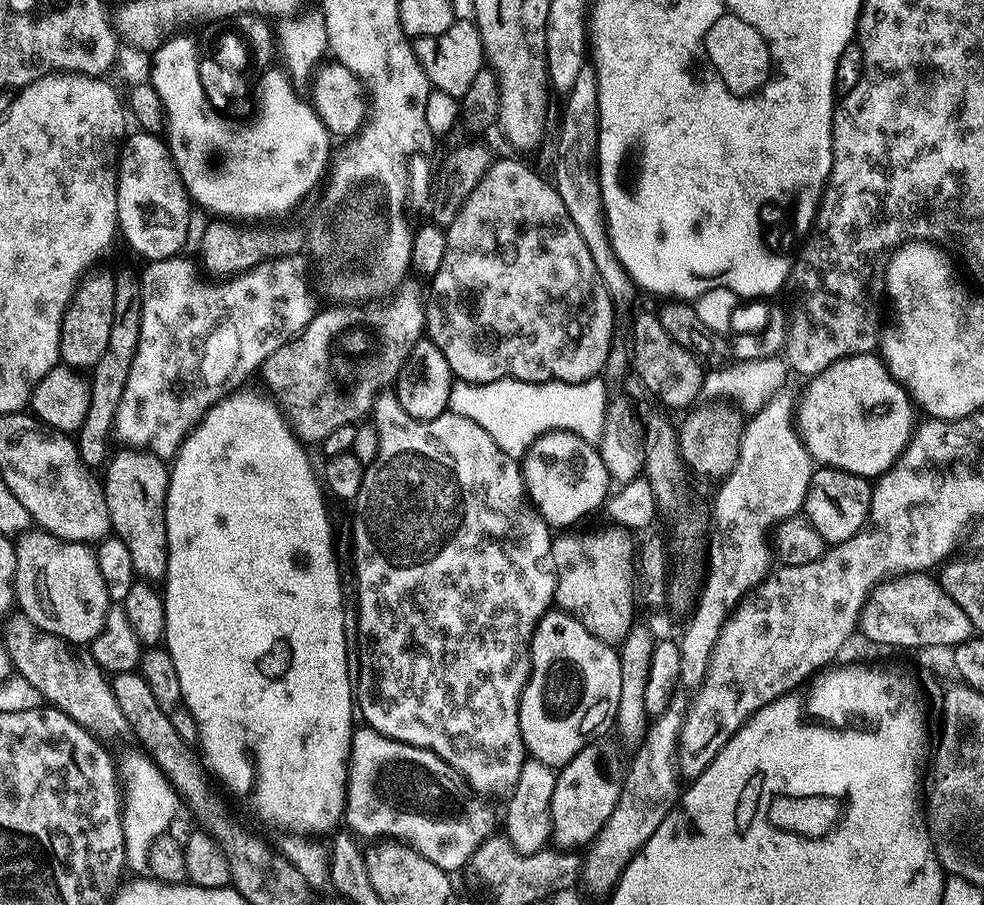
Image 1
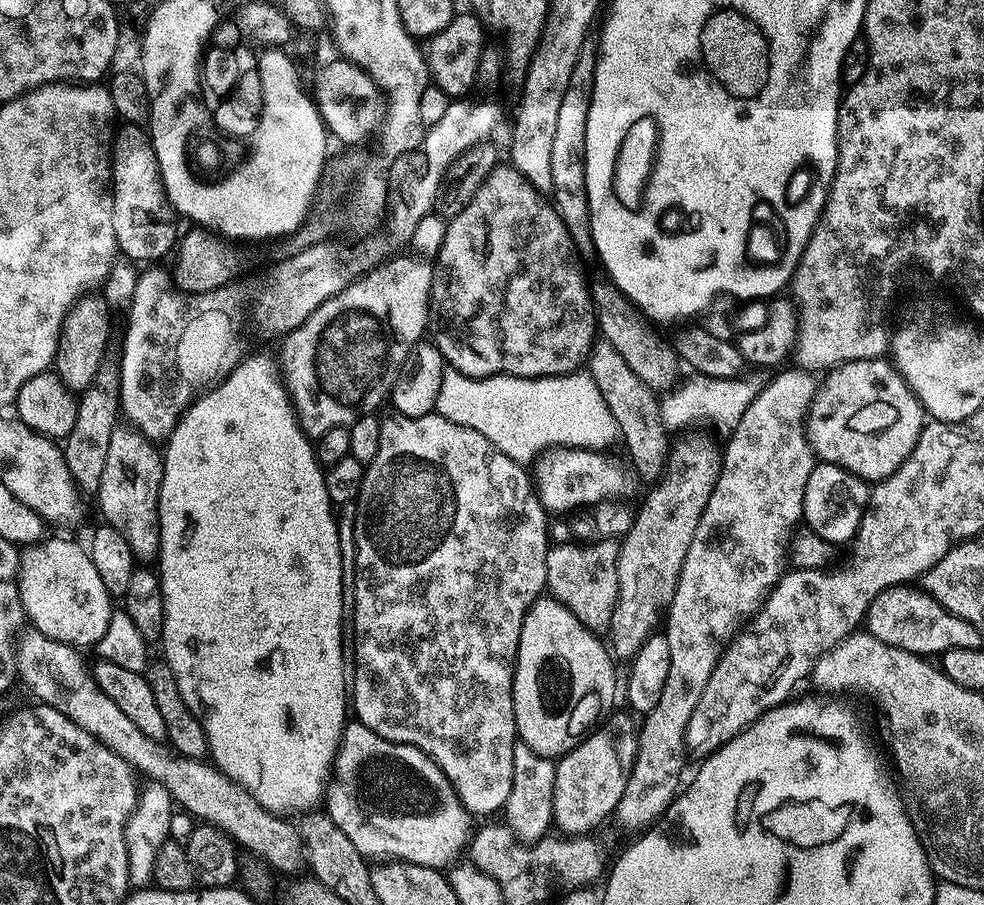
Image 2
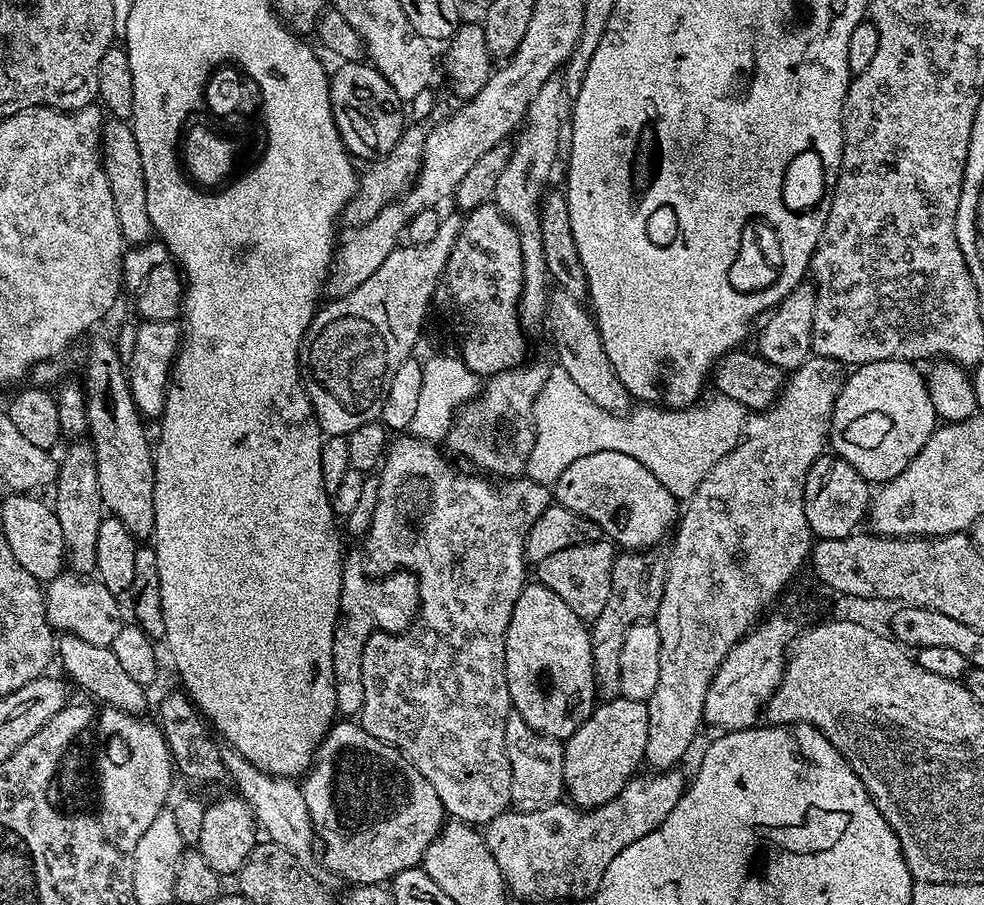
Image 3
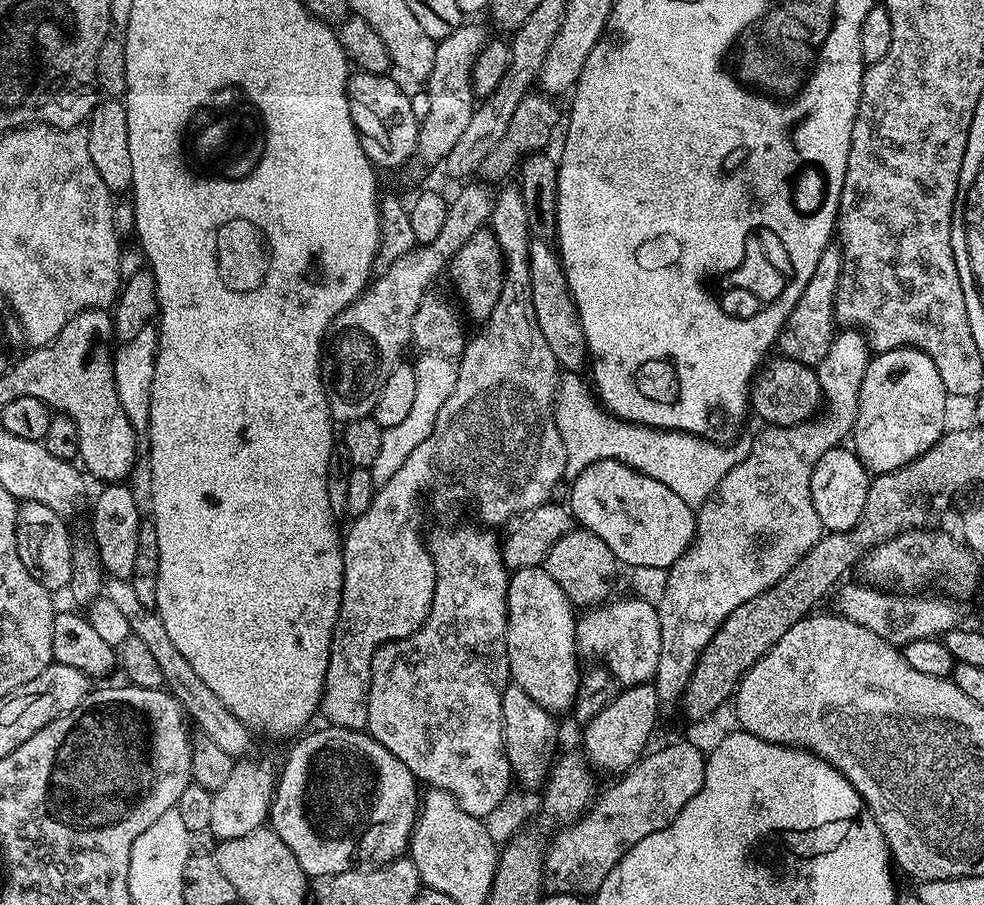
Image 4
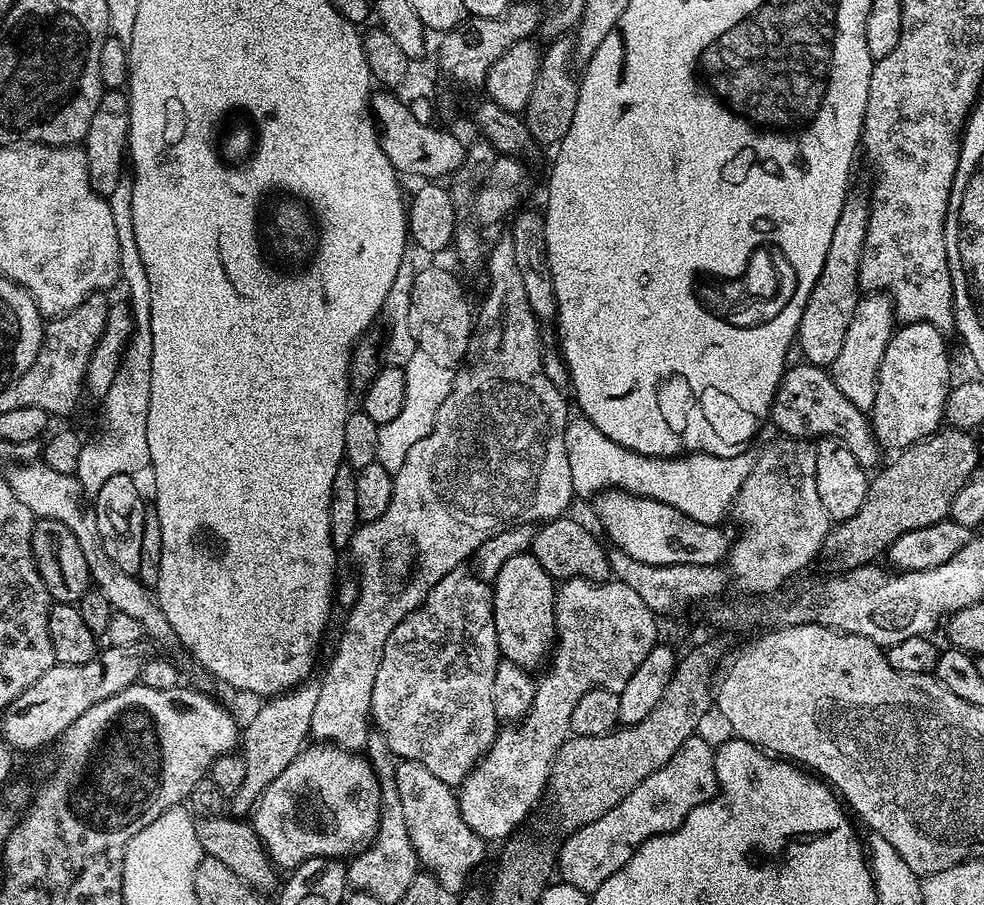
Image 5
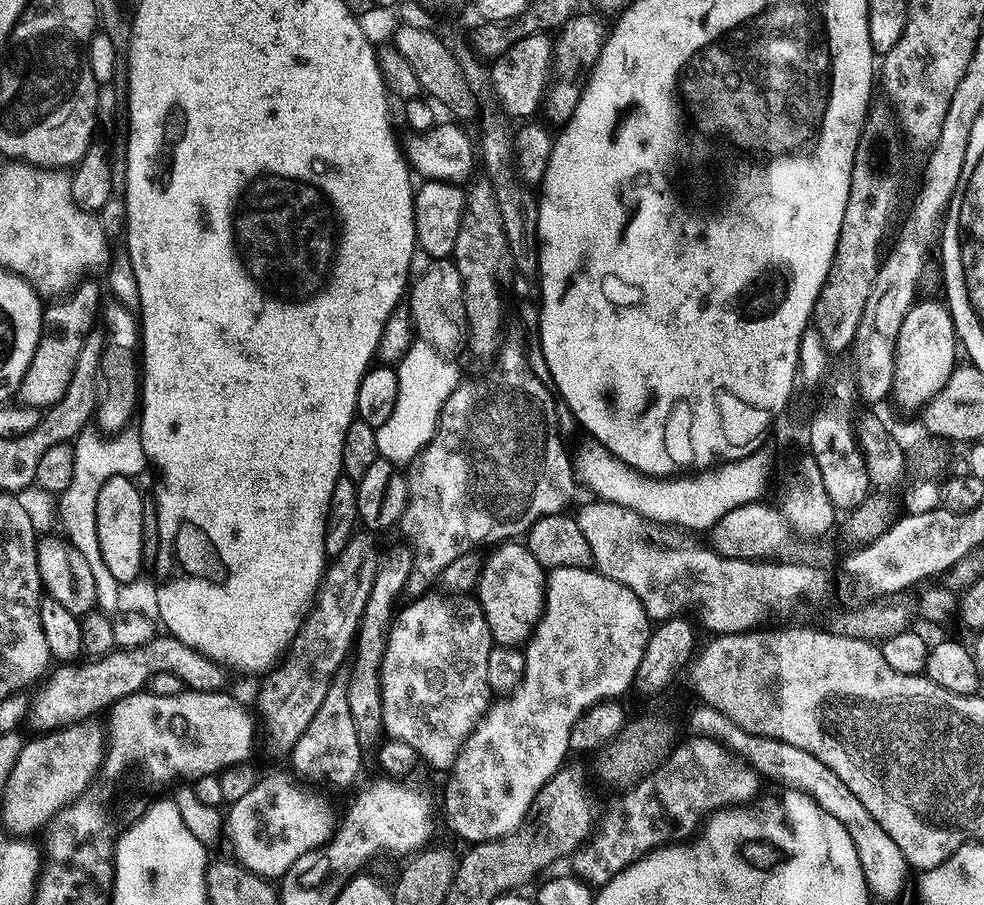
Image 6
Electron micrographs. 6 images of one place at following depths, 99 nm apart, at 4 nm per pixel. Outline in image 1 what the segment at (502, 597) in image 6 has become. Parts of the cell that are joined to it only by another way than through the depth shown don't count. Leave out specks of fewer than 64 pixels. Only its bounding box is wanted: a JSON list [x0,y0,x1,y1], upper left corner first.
[520,610,622,770]

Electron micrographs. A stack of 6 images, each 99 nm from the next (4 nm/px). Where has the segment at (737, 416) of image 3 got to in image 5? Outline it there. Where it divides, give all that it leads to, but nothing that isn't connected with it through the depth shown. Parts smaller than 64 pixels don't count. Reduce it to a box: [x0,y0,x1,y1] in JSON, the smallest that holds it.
[565,414,755,525]

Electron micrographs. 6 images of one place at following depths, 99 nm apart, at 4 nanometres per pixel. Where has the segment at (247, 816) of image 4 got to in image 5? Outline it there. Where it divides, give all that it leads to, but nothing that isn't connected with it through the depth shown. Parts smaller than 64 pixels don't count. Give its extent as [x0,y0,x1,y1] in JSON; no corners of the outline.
[230,678,319,817]

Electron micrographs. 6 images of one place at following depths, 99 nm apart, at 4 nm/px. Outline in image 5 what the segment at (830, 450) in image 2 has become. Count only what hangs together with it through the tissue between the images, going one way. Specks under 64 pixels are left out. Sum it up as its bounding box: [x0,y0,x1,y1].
[870,322,953,450]

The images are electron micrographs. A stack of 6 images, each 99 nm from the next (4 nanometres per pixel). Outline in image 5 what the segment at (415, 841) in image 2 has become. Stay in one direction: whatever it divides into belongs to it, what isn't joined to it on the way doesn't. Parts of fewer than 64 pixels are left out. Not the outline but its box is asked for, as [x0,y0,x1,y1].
[250,742,380,870]

